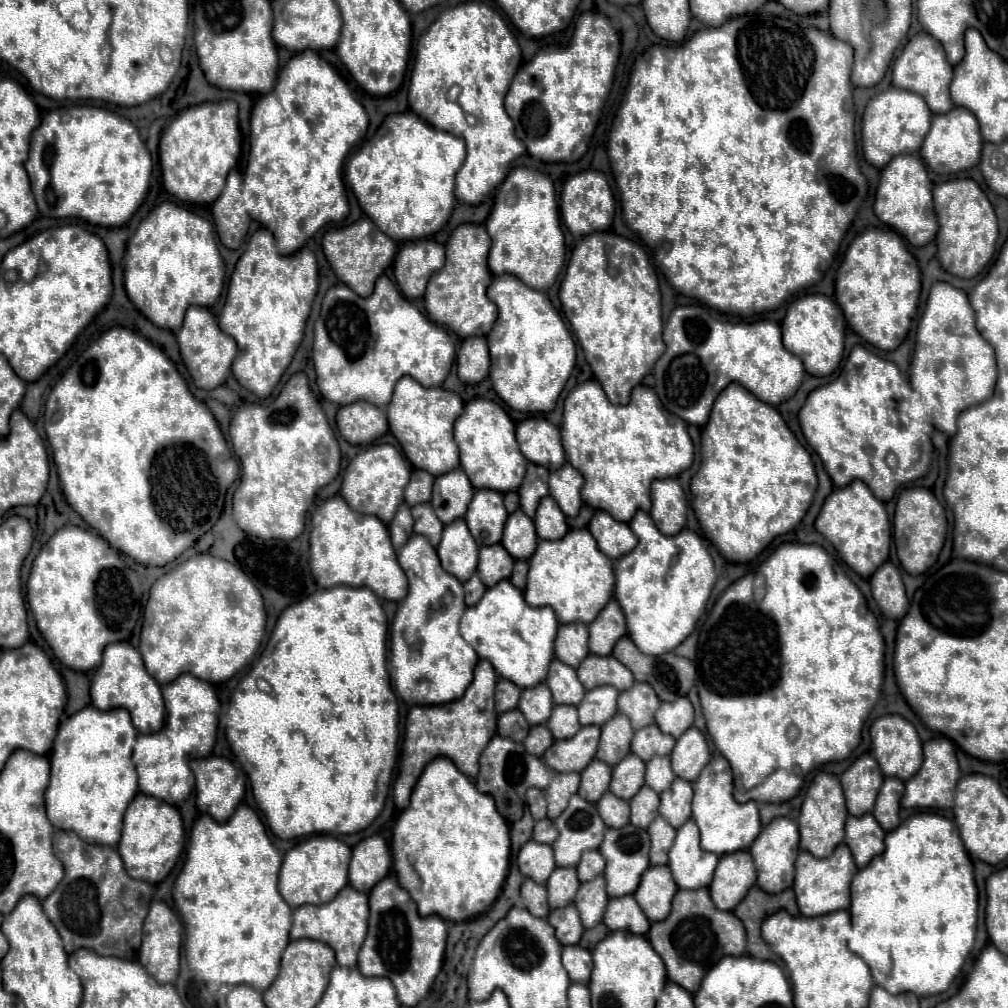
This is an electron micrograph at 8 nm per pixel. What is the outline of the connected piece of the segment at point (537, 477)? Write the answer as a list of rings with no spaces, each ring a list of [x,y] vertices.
[[[528,465],[528,473],[520,487],[520,507],[528,517],[534,517],[542,497],[548,495],[548,469],[542,465]]]

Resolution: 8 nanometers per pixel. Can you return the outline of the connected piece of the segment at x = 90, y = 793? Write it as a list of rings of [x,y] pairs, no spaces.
[[[88,705],[88,707],[84,707],[84,709],[80,709],[78,713],[74,713],[72,717],[68,717],[68,721],[64,721],[62,725],[60,725],[60,729],[58,729],[58,735],[56,735],[56,741],[54,741],[54,749],[52,749],[52,755],[50,755],[50,765],[52,765],[52,771],[50,771],[50,785],[48,785],[48,789],[46,789],[46,811],[48,811],[48,819],[50,819],[50,823],[56,827],[56,829],[66,829],[66,831],[74,831],[74,833],[78,833],[80,837],[84,837],[84,841],[86,843],[92,843],[92,845],[116,845],[118,841],[120,841],[120,831],[122,831],[122,817],[124,817],[124,811],[126,811],[126,805],[136,797],[137,794],[142,793],[140,791],[140,787],[138,787],[138,771],[136,771],[136,765],[134,765],[134,747],[136,747],[136,739],[138,739],[138,735],[152,735],[152,734],[141,734],[136,729],[134,729],[134,725],[132,725],[132,721],[130,721],[130,713],[126,711],[126,709],[110,709],[110,711],[100,711],[100,709],[94,709],[94,705]]]

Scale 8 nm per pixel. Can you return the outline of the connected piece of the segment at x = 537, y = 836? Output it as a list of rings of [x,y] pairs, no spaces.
[[[540,819],[536,821],[536,827],[534,827],[534,841],[538,843],[554,843],[558,837],[558,831],[554,827],[554,821],[550,819]]]

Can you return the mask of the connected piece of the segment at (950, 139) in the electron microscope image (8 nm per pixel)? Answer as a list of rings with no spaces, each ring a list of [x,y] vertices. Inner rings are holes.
[[[954,107],[952,111],[944,115],[934,115],[932,117],[932,127],[924,139],[924,145],[920,149],[920,157],[924,163],[934,171],[934,173],[956,173],[956,171],[966,171],[978,165],[980,153],[982,153],[982,135],[980,135],[980,125],[974,113],[970,113],[964,107]]]

